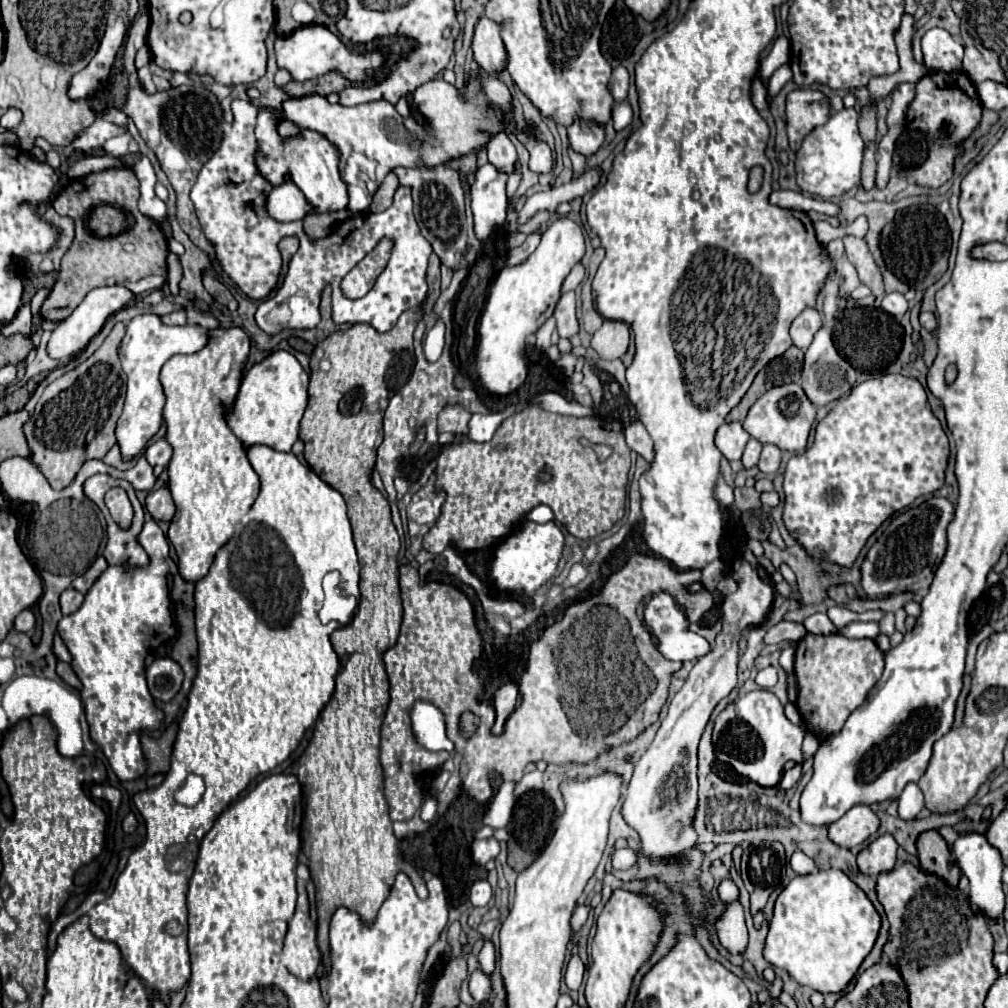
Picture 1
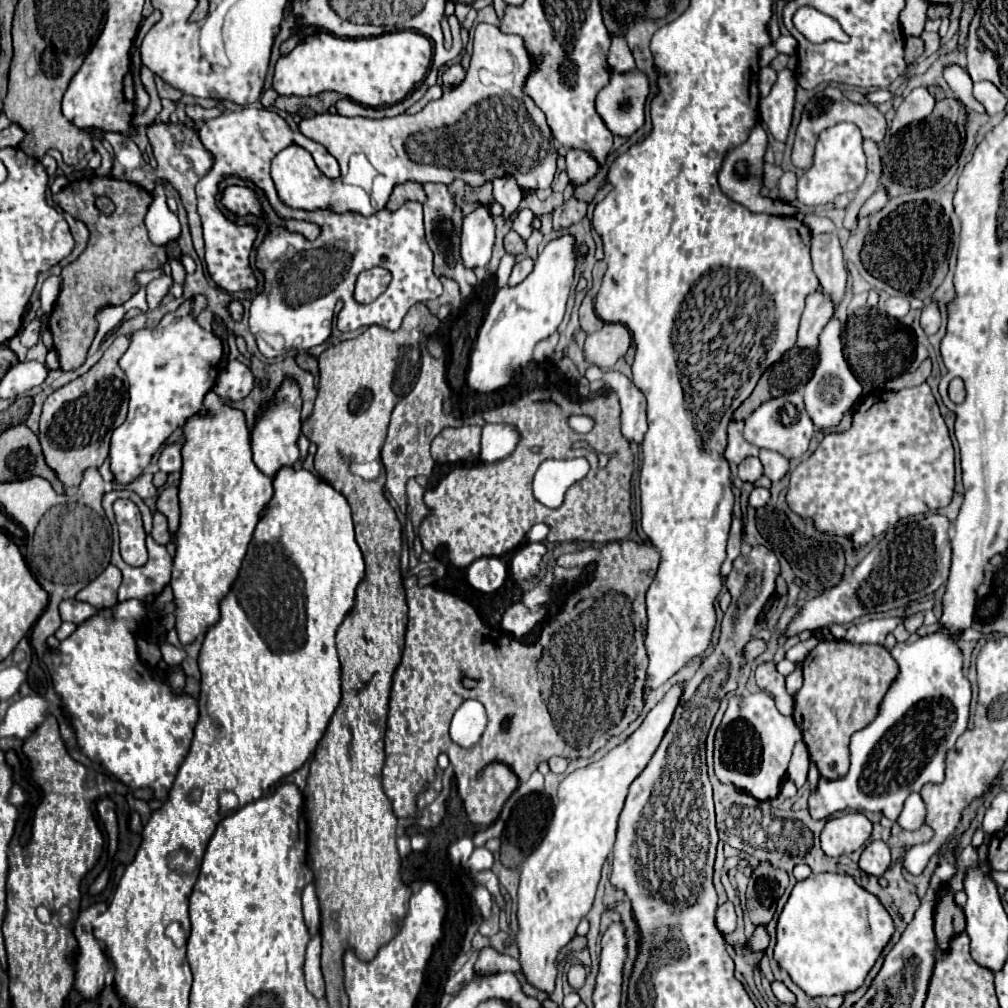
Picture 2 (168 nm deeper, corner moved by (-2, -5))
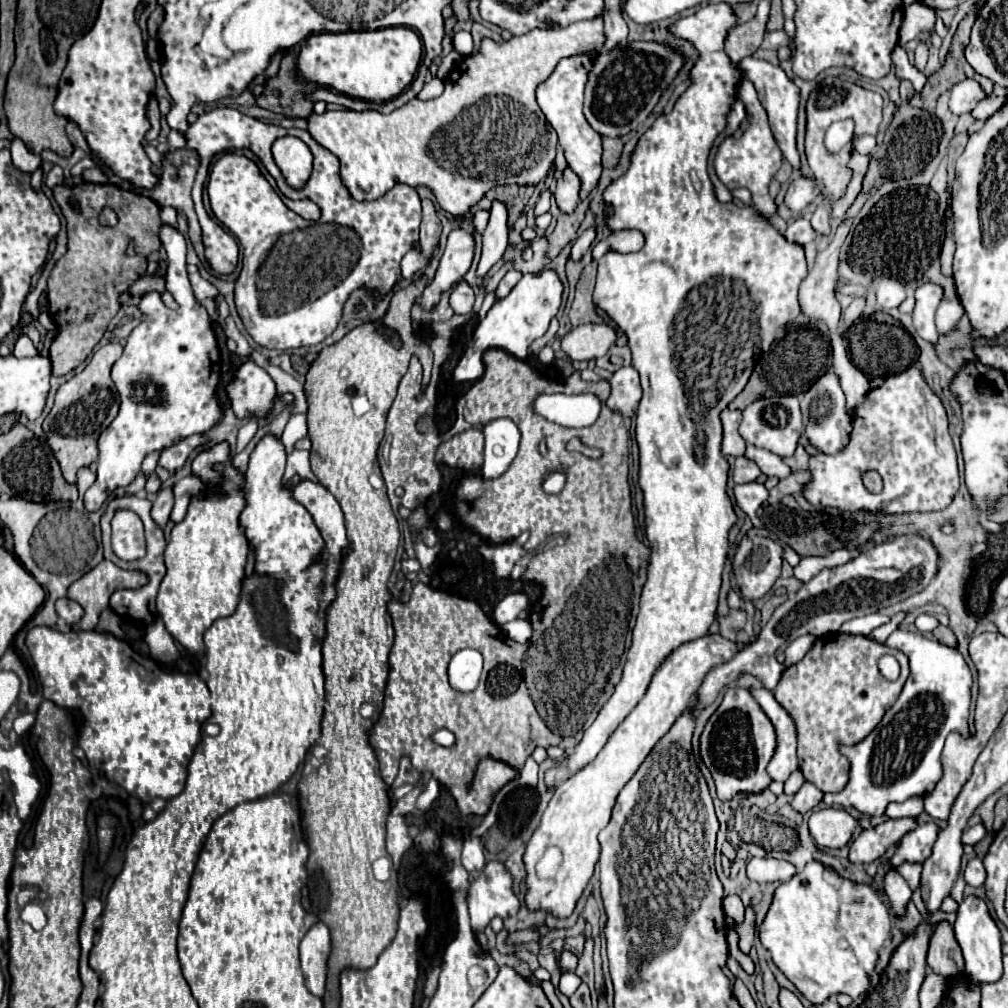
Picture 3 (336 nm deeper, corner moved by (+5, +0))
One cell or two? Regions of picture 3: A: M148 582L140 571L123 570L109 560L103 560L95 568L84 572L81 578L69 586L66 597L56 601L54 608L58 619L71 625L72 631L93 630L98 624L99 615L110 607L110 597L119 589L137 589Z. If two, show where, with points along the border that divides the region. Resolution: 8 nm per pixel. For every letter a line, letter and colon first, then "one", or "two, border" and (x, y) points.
A: two, border (66, 597), (68, 596), (76, 601), (83, 610), (82, 616), (71, 625)

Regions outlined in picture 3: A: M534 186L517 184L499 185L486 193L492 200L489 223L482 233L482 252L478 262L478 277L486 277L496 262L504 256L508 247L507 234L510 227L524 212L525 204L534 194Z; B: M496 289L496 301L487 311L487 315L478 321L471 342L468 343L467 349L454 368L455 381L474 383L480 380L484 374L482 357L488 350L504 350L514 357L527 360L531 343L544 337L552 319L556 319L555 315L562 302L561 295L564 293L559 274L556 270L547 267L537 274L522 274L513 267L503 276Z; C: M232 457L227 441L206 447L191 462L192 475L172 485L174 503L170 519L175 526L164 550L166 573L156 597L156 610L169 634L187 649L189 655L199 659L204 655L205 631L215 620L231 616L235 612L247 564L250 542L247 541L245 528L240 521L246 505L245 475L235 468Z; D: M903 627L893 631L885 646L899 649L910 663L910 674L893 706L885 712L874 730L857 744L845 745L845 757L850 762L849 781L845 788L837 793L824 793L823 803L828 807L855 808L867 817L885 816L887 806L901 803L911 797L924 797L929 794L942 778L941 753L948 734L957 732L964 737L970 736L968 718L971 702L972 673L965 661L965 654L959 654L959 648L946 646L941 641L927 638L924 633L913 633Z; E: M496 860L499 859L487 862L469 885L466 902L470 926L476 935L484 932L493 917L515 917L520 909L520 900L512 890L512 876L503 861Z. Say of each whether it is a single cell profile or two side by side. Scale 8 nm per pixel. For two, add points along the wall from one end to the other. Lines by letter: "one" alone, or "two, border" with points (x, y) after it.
A: two, border (492, 201), (500, 199), (505, 204), (509, 227)
B: two, border (523, 274), (505, 295), (496, 299)
C: two, border (191, 475), (203, 485), (201, 493), (188, 501), (184, 516), (174, 523)
D: one
E: one

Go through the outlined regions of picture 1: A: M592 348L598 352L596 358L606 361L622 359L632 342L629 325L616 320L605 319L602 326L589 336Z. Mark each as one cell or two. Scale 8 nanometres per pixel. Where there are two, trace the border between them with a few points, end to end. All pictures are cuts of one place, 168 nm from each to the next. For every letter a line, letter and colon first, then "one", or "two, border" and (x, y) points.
A: one

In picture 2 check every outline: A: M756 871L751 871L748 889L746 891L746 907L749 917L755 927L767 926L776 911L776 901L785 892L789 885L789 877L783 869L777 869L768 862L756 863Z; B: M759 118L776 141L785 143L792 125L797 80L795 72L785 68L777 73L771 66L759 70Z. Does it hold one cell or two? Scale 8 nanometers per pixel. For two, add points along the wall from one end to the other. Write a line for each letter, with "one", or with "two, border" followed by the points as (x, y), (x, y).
A: one
B: two, border (777, 73), (769, 92), (761, 100)

